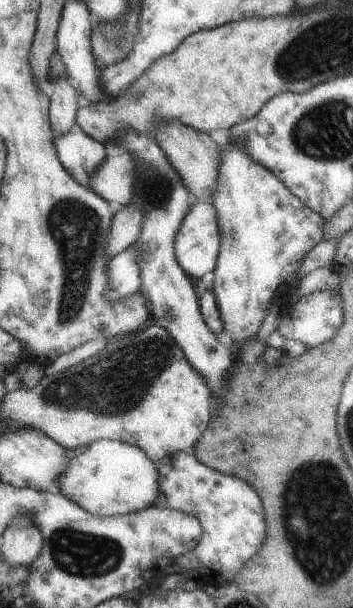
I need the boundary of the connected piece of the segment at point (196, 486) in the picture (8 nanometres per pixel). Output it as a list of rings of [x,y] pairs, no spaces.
[[[173,452],[154,461],[158,473],[159,495],[156,506],[190,513],[198,519],[201,535],[188,551],[172,560],[176,570],[195,574],[197,570],[208,570],[213,584],[229,584],[235,572],[252,558],[265,539],[265,514],[249,483],[212,470],[190,454]]]

